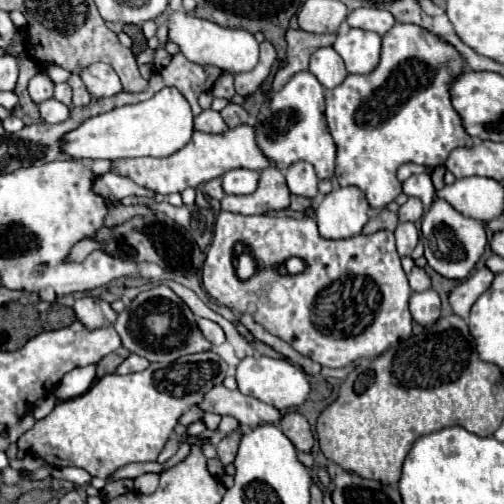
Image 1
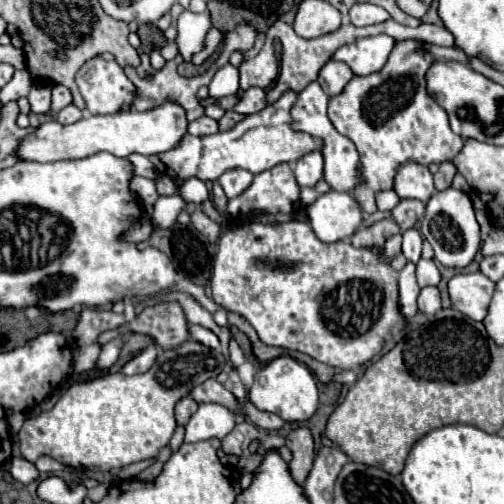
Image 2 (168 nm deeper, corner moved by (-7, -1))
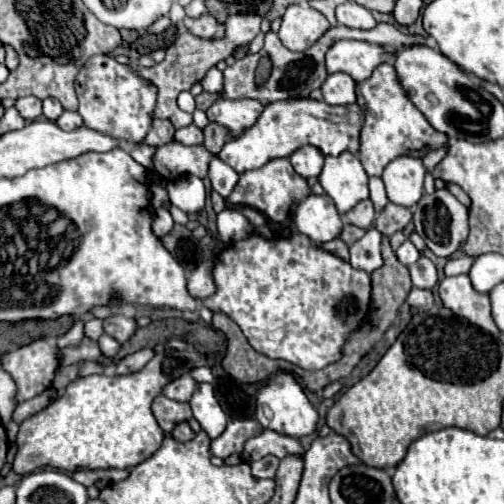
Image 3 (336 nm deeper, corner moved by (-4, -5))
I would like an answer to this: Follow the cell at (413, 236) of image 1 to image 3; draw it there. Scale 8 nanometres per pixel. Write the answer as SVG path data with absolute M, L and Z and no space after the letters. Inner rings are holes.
M405 239L405 243L403 243L395 253L397 253L397 259L399 259L403 265L407 265L407 267L413 265L413 263L419 259L419 255L421 255L409 239Z

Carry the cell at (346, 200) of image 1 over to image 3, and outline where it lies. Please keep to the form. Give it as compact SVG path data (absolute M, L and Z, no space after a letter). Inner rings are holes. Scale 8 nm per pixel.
M309 195L297 203L293 223L299 233L307 235L313 243L335 239L343 229L343 219L335 209L329 195Z

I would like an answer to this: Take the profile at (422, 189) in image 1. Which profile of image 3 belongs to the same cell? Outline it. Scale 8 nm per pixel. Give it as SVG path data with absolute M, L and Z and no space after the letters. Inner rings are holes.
M407 155L393 159L381 175L389 201L401 207L413 207L421 199L423 177L425 177L425 167L421 159Z

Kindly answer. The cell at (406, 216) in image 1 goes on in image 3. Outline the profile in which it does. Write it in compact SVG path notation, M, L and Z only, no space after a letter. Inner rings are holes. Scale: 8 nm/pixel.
M387 203L385 209L377 215L375 219L375 227L381 235L391 237L395 231L403 231L405 225L411 221L411 211L407 207L399 207L393 203Z

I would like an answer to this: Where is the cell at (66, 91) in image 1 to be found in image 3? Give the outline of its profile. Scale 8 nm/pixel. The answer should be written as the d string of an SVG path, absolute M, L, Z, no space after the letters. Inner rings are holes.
M45 99L43 101L43 117L45 119L49 119L49 121L55 121L59 115L63 113L63 107L61 107L61 103L57 101L57 99Z

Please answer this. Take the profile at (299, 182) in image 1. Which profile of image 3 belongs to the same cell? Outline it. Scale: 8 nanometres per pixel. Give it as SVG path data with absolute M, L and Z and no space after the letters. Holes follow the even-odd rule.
M301 147L301 151L293 151L289 161L301 177L309 179L309 177L317 177L321 173L325 157L321 155L321 151L317 151L317 147Z

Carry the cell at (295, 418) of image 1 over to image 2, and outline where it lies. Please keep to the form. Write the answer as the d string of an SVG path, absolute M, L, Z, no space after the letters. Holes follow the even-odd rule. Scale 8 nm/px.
M296 427L286 435L286 447L294 453L290 471L298 483L304 483L314 463L314 439L308 427Z

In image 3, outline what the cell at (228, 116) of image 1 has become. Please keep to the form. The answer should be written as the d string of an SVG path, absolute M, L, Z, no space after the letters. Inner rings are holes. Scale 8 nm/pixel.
M209 123L209 125L203 129L203 135L205 135L203 147L205 147L211 155L217 155L217 151L221 151L221 147L223 147L225 141L227 141L227 129L219 127L217 123Z

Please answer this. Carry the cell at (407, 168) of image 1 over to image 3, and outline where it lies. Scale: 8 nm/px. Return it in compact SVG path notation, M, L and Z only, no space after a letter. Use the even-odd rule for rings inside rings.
M447 143L445 147L441 147L441 149L429 151L429 153L423 157L423 165L425 165L425 169L427 169L427 171L433 171L433 169L435 169L435 165L445 157L447 149L449 149L449 143Z

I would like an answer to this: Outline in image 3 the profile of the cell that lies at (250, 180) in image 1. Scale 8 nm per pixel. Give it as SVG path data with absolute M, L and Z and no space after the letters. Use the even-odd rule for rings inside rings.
M213 159L211 165L209 165L209 181L213 185L213 189L221 195L221 197L229 197L229 193L233 191L233 187L237 185L239 181L239 173L229 167L227 163L223 163L221 159Z

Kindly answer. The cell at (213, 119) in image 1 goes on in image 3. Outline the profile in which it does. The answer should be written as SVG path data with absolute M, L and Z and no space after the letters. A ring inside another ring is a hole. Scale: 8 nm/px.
M187 125L175 131L175 141L183 145L201 145L203 143L203 131L197 125Z

